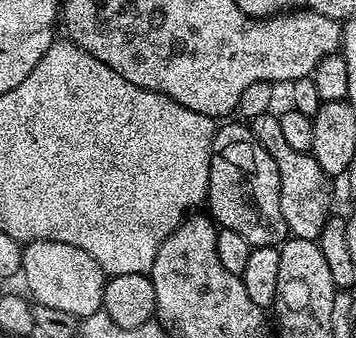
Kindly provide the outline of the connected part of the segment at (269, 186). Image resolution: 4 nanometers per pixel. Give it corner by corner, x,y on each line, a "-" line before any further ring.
233,121
222,122
213,135
209,158
208,214
218,228
235,229
235,233
241,234
253,248
279,248
289,235
279,205
279,169
271,153
259,145
252,126
241,121
229,122

